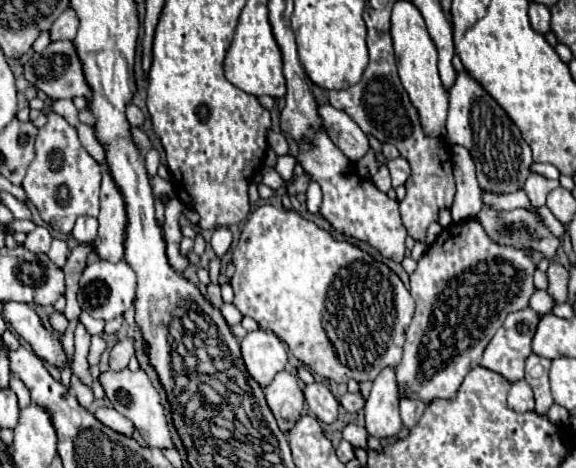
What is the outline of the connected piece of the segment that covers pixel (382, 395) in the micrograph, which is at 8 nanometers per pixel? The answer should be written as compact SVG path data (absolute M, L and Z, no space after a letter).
M388 367L374 379L364 413L368 435L376 439L388 439L400 433L402 421L398 413L398 387L394 369Z

